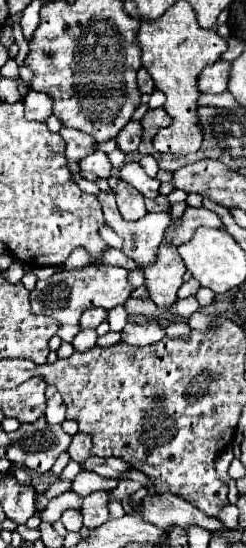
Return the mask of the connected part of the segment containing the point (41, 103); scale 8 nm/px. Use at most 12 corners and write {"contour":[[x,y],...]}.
{"contour":[[29,89],[23,97],[27,119],[47,121],[53,99]]}

